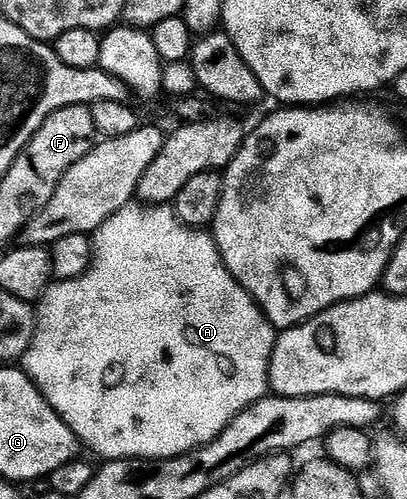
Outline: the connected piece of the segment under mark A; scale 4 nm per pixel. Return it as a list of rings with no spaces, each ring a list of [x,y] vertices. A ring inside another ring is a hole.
[[[130,202],[92,233],[93,261],[83,275],[50,283],[35,305],[37,329],[23,357],[23,371],[45,395],[45,401],[67,422],[82,445],[110,460],[166,460],[194,452],[221,433],[247,406],[270,391],[269,367],[279,332],[263,314],[253,295],[227,270],[212,231],[193,228],[178,218],[169,204]]]

